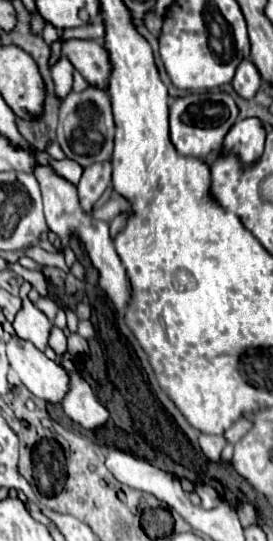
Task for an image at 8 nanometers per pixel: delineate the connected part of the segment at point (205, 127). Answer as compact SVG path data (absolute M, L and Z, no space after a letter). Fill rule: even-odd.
M214 89L202 93L190 93L182 99L174 99L170 105L170 139L182 155L206 159L208 153L212 153L222 145L222 139L236 123L236 119L238 119L238 107L228 93Z

